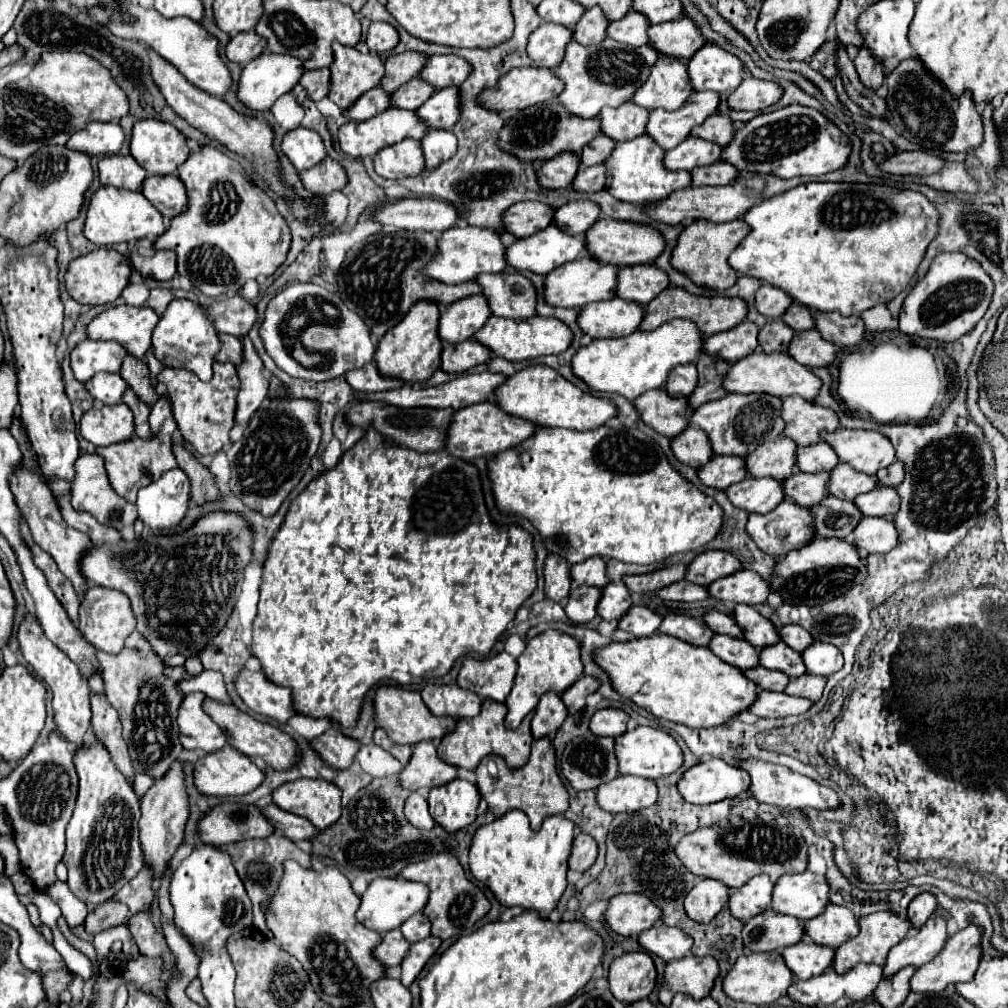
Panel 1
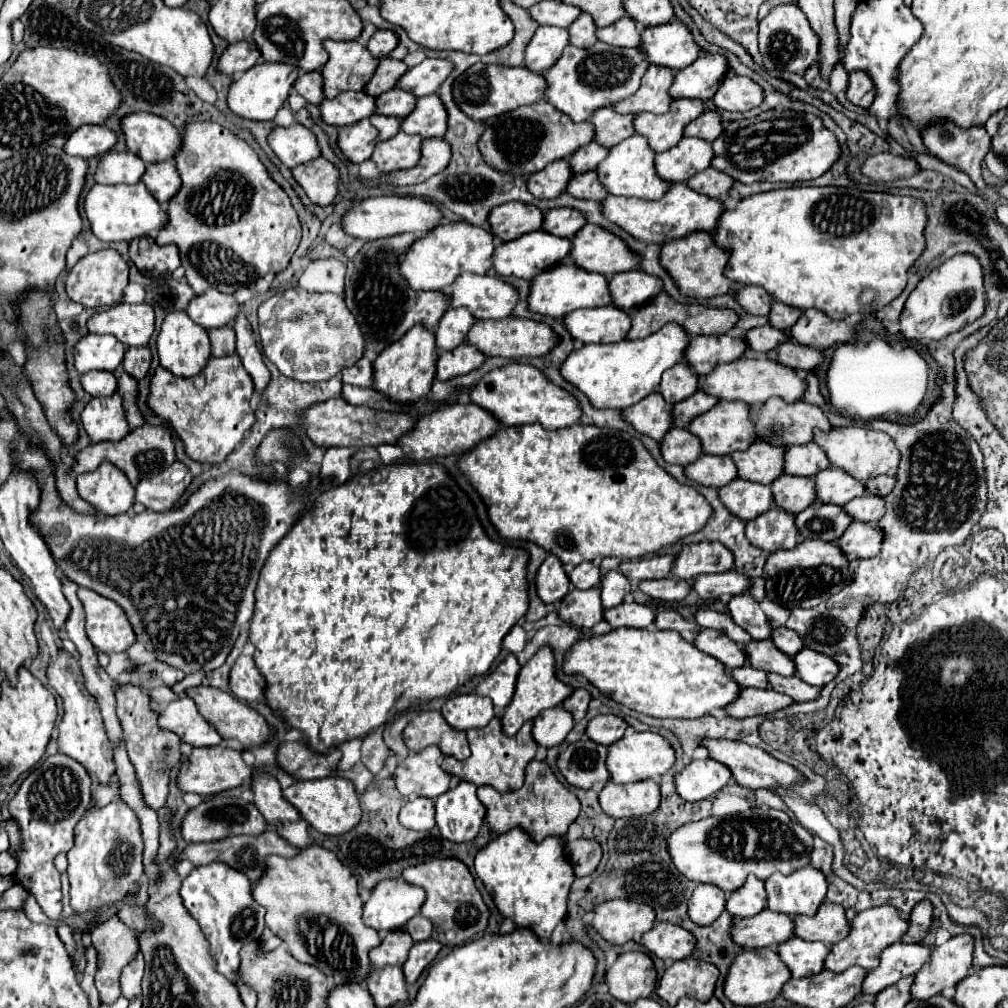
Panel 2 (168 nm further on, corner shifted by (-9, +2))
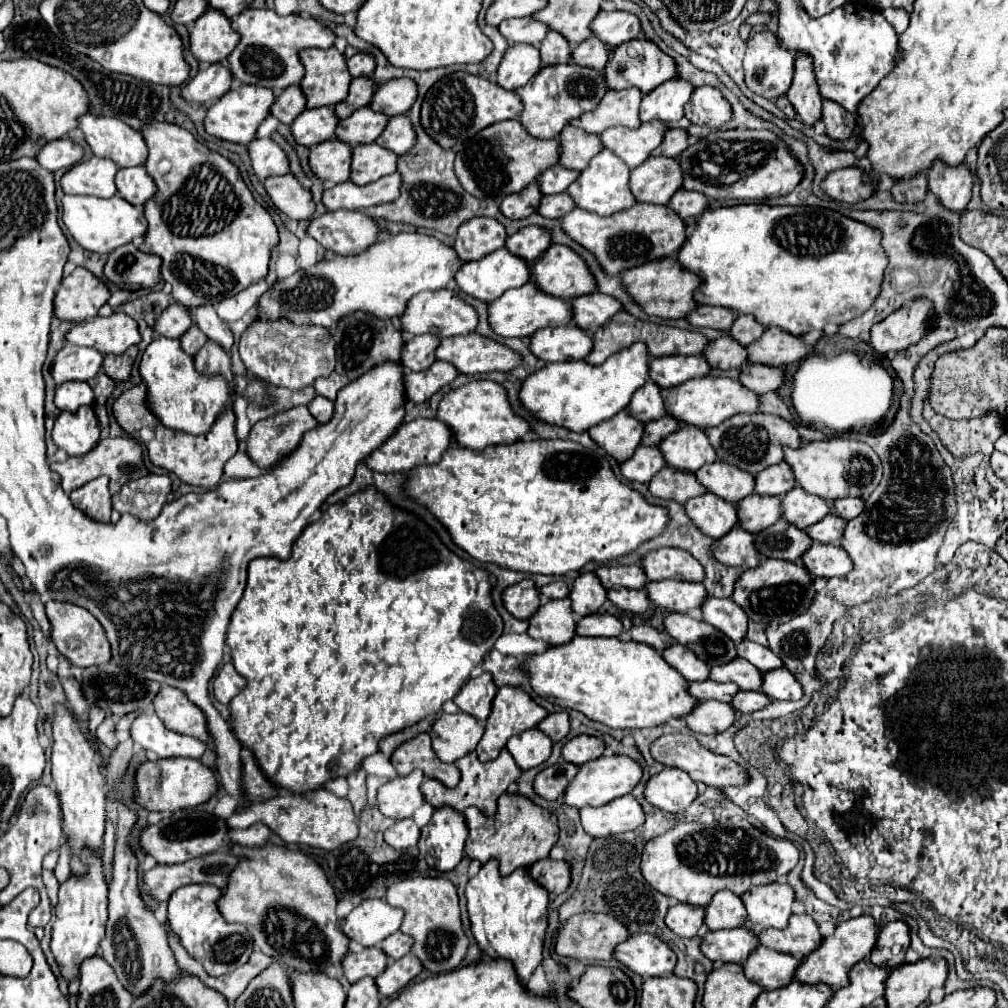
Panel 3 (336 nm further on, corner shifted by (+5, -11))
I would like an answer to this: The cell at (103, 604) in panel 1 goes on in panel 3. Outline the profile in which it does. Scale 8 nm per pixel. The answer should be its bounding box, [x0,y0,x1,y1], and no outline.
[46,600,110,666]

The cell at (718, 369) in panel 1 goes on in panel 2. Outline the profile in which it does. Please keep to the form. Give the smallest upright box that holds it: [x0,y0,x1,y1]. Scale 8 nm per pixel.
[674,391,716,427]

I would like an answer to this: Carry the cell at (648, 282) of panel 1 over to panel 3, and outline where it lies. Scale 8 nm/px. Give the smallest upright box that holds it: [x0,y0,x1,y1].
[572,292,622,334]

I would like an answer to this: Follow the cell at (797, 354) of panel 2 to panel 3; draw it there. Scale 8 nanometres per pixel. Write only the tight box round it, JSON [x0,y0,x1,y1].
[738,364,784,396]

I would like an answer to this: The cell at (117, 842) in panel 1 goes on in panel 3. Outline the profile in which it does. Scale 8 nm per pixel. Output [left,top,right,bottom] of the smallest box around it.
[50,852,108,984]

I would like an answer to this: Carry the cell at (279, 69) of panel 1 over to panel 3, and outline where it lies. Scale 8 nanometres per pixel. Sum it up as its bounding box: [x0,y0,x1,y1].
[204,84,274,144]

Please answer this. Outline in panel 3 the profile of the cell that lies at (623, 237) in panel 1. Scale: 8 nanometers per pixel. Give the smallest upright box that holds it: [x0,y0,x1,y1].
[530,244,596,300]

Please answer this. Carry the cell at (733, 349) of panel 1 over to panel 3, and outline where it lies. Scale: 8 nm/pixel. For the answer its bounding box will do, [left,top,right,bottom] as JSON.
[650,356,710,388]

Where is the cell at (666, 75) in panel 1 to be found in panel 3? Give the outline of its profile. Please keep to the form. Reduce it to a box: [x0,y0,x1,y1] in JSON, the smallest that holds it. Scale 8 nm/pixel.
[570,88,642,134]

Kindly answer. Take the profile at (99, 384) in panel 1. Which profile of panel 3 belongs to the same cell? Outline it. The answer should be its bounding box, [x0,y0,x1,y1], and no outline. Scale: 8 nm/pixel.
[54,382,94,412]

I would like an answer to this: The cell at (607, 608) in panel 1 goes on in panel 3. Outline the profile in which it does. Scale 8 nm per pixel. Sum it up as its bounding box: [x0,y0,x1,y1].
[568,572,606,616]

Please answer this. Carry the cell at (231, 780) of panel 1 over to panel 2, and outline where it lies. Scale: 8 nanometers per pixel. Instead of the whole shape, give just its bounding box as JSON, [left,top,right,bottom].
[178,745,254,797]

